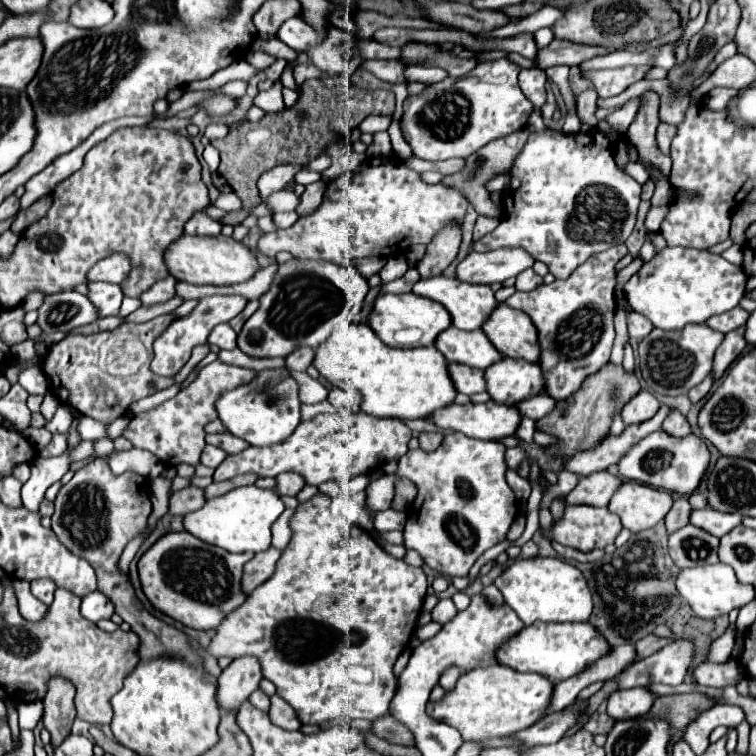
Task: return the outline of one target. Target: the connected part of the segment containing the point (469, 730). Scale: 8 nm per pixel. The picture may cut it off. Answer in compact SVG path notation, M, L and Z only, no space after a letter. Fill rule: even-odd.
M488 666L462 674L456 686L440 700L428 702L426 712L430 718L454 726L464 740L482 740L514 734L536 724L544 716L550 696L552 682L546 682L540 674L522 674L508 666Z

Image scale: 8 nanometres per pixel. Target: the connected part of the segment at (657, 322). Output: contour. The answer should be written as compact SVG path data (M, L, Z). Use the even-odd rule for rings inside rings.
M666 246L630 278L624 286L624 296L632 310L644 314L656 328L682 330L690 322L702 324L710 316L736 308L744 298L744 288L746 274L742 268L730 264L720 254Z

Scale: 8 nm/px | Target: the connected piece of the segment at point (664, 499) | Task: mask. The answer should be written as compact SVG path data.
M624 482L610 498L608 510L618 514L622 526L630 532L642 532L656 526L672 508L672 496L638 482Z

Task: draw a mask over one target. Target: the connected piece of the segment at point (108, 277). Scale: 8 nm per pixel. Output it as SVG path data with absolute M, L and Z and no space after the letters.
M112 254L110 258L104 258L96 262L88 274L86 282L112 282L120 284L122 278L126 278L126 270L130 270L130 260L124 254Z

